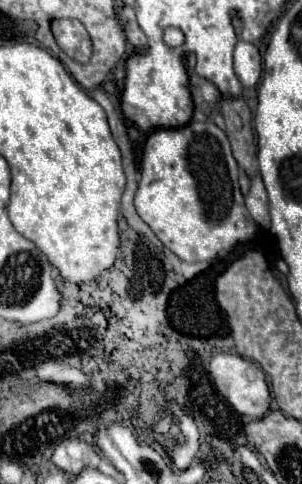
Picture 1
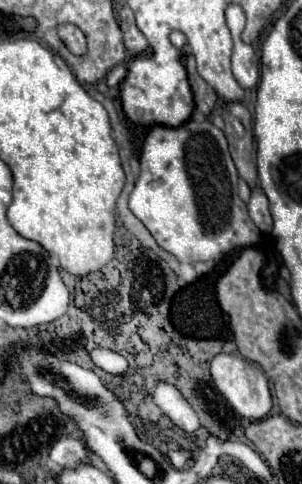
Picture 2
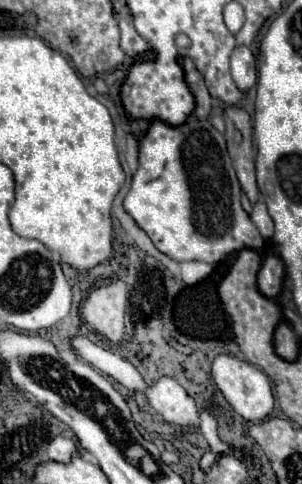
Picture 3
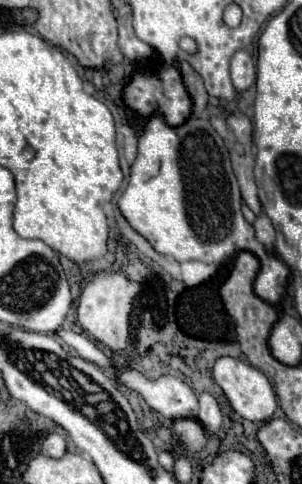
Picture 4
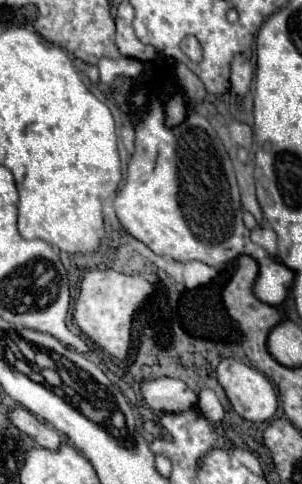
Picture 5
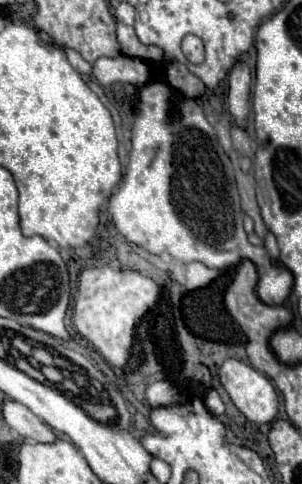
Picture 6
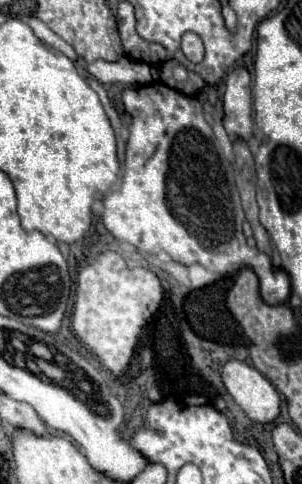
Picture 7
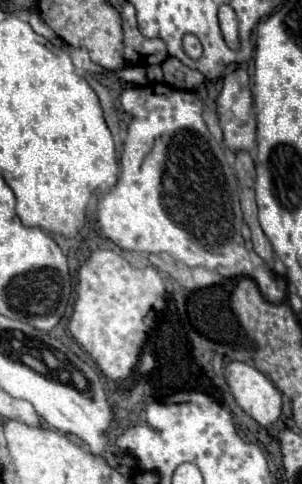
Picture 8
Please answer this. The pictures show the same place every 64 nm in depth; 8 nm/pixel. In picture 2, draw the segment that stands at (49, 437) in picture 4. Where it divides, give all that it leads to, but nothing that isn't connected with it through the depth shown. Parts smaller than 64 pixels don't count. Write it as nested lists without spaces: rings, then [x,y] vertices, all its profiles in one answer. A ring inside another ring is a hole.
[[[60,438],[50,450],[50,464],[60,468],[76,468],[80,462],[88,462],[86,446],[74,438]]]

